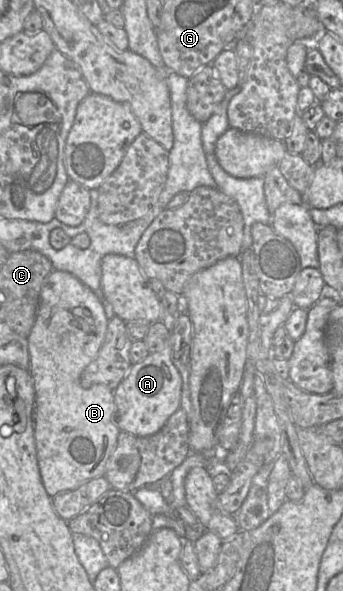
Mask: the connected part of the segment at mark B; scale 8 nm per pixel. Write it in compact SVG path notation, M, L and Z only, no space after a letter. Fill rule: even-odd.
M53 270L44 279L39 294L38 310L35 323L29 336L27 337L27 344L30 356L30 365L28 371L33 379L35 389L34 438L36 443L37 460L43 485L51 497L62 492L77 490L92 479L104 477L106 464L117 446L118 436L121 431L116 424L114 390L102 384L94 384L90 387L84 387L81 384L81 375L83 371L95 360L103 343L108 321L109 318L107 317L105 311L105 302L102 300L101 295L97 295L73 274L60 270Z

